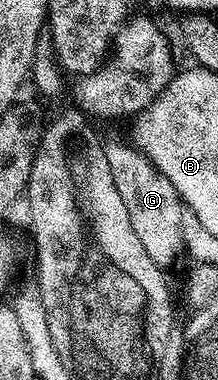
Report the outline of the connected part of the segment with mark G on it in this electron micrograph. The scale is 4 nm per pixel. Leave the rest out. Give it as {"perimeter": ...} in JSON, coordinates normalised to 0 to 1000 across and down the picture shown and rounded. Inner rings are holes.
{"perimeter":[[[578,379],[482,382],[514,479],[532,479],[532,500],[587,553],[606,605],[624,605],[624,626],[642,626],[679,679],[697,679],[697,689],[716,689],[729,705],[775,711],[812,689],[817,671],[835,674],[844,663],[826,589],[844,550],[835,524],[807,511],[807,489],[789,489],[789,479],[771,479],[771,468],[752,468],[716,437],[697,437],[656,400]]]}

